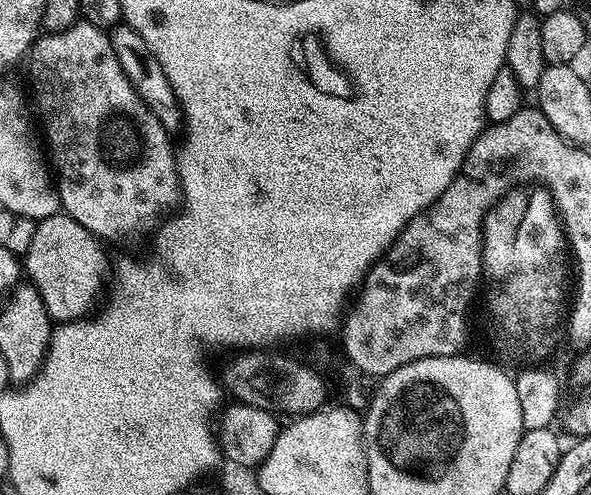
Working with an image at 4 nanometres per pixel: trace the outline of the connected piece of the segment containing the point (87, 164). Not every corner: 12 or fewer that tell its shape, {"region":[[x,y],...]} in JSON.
{"region":[[105,31],[26,55],[63,213],[128,238],[181,201]]}

